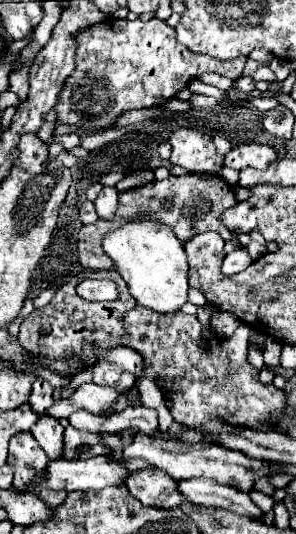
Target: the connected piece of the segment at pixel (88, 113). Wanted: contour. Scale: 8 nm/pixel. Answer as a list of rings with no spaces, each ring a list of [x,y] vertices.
[[[108,18],[74,34],[74,38],[76,68],[72,76],[66,78],[54,110],[58,116],[56,126],[70,124],[80,128],[84,134],[112,128],[118,116],[122,116],[126,110],[162,106],[166,100],[174,98],[182,88],[186,88],[190,80],[204,72],[216,72],[236,80],[246,64],[244,56],[234,60],[216,60],[206,54],[190,52],[186,46],[178,44],[174,28],[154,18],[148,22]]]

